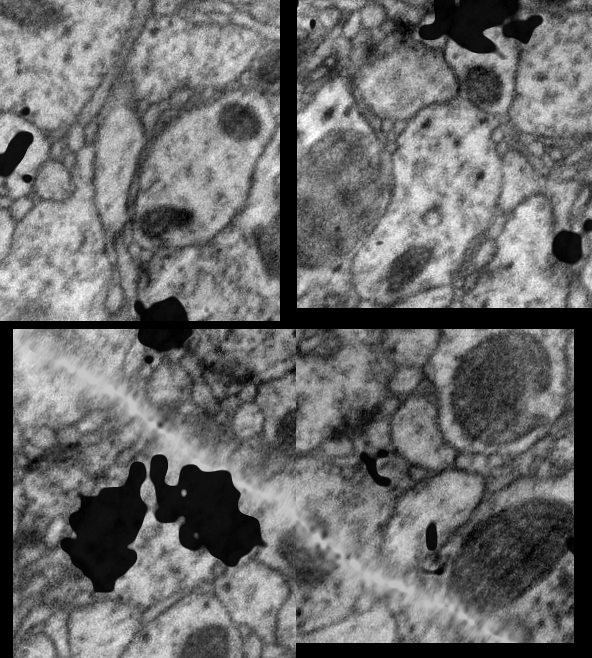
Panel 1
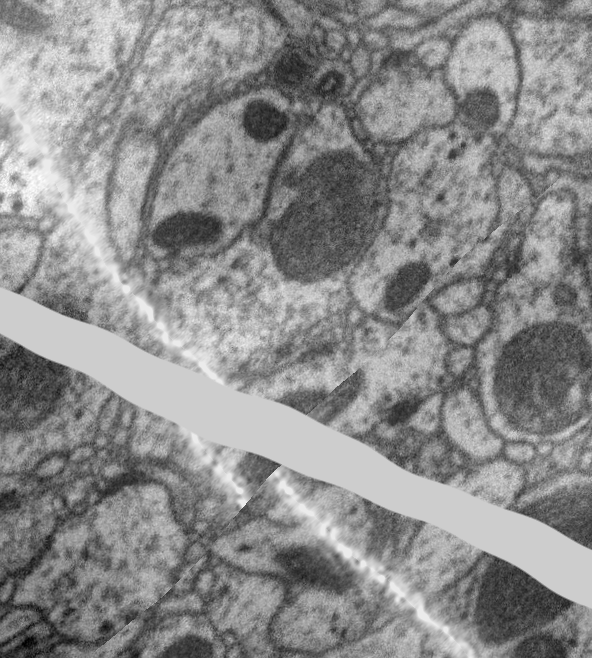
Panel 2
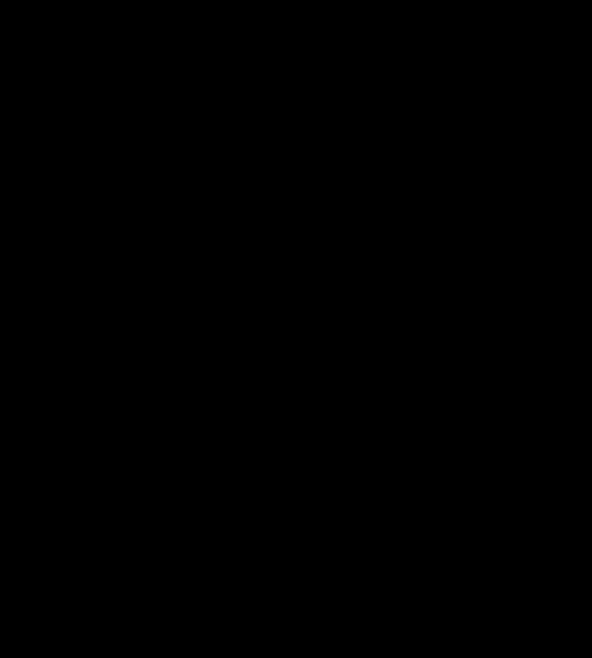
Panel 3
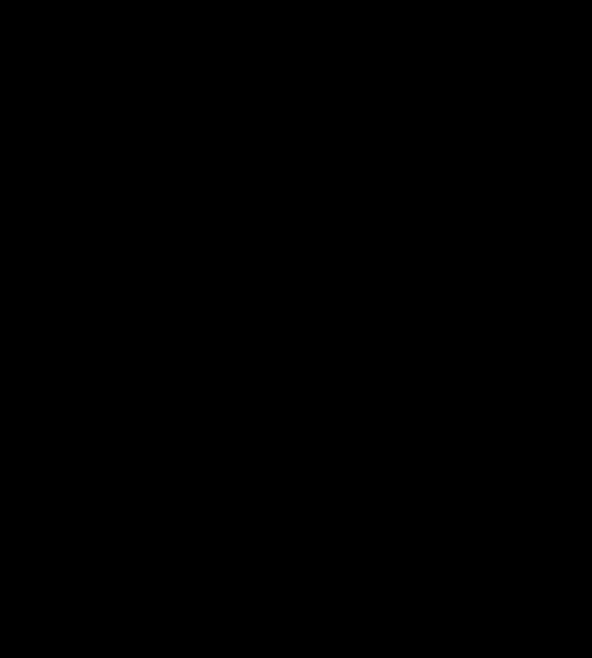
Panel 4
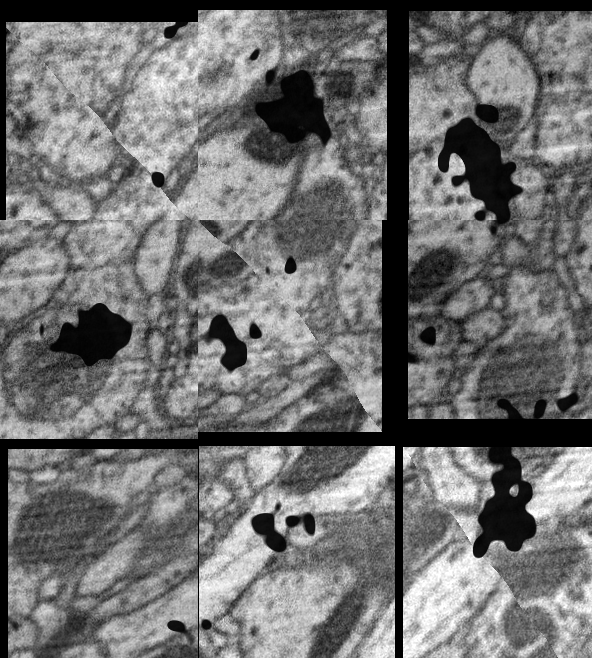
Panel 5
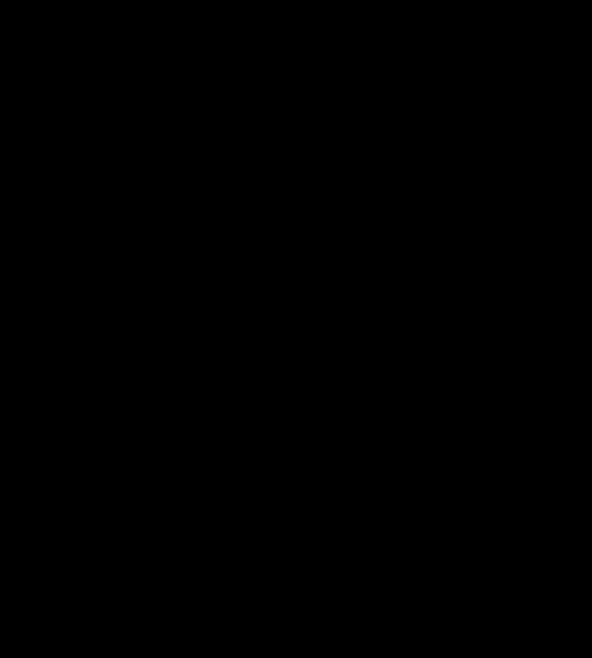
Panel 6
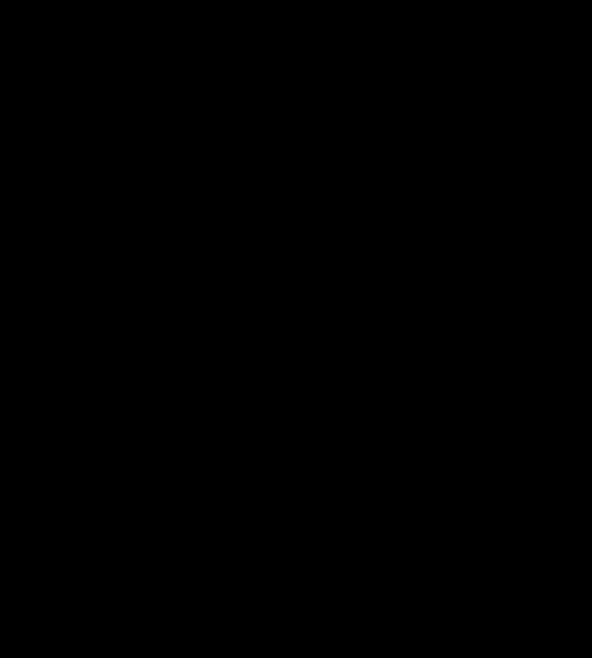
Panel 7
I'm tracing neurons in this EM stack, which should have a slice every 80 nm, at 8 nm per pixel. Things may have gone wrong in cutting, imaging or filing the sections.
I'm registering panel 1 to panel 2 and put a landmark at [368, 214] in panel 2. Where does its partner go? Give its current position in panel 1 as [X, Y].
[370, 198]

